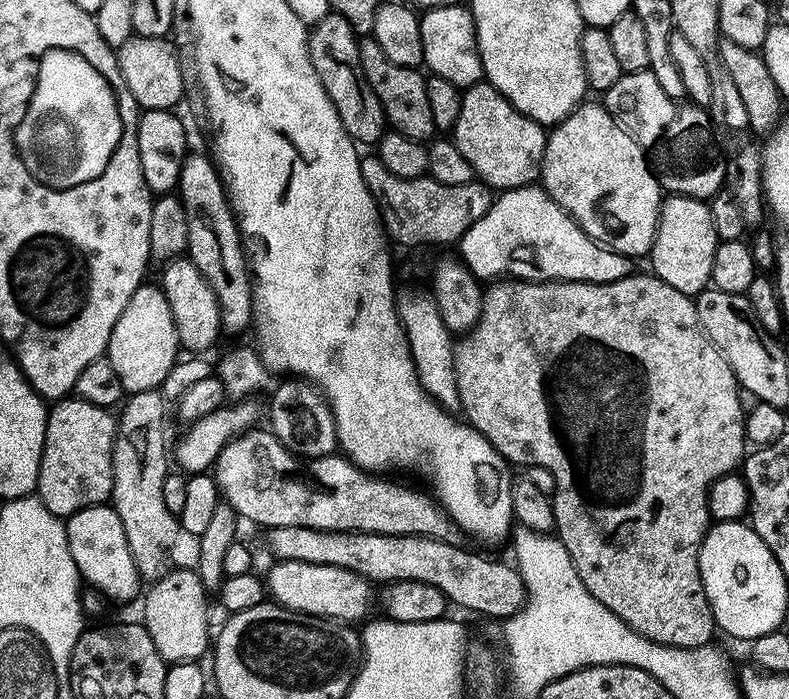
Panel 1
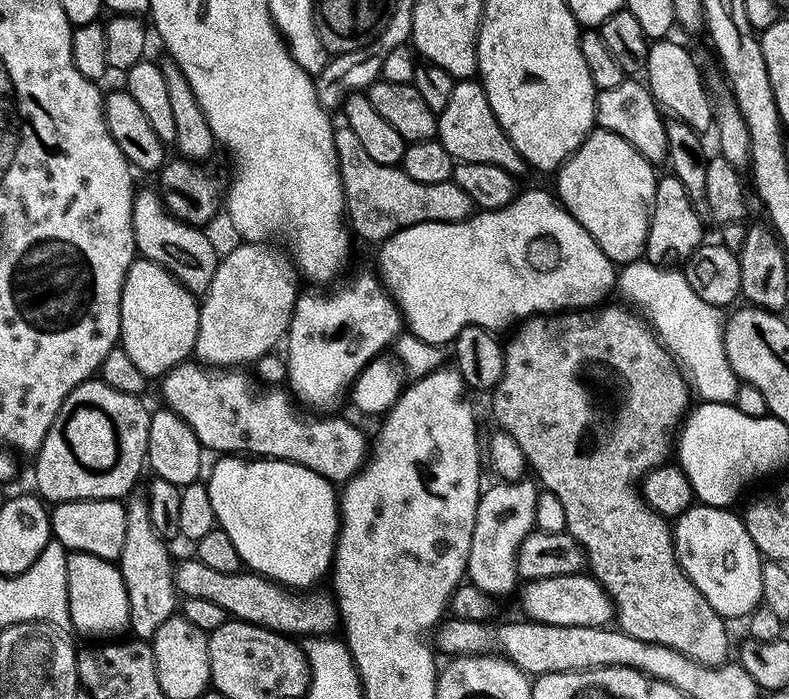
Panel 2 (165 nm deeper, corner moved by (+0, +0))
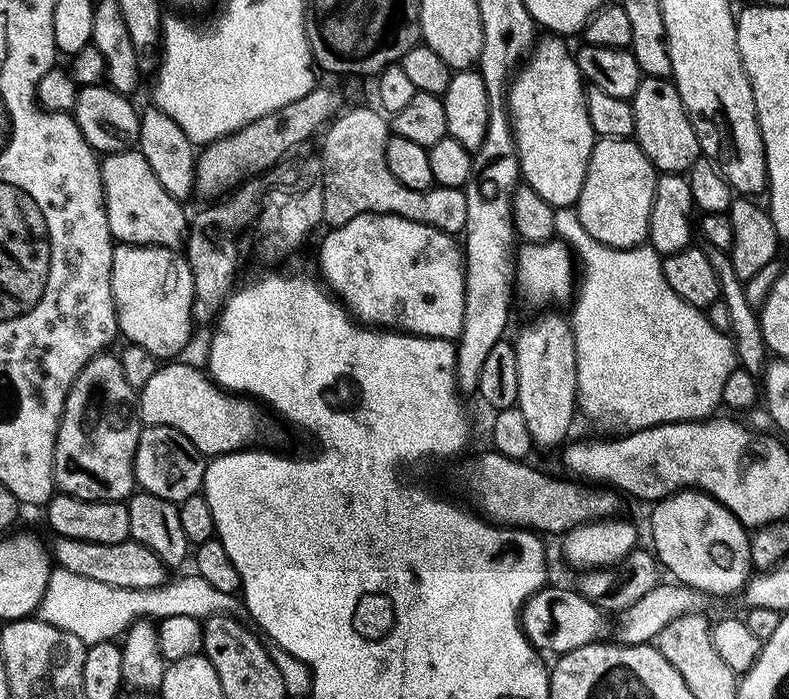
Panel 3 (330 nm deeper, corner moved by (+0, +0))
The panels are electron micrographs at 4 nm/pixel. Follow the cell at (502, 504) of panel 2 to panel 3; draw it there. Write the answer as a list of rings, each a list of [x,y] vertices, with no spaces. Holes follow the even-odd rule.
[[[559,311],[541,312],[544,313],[537,320],[530,321],[514,339],[518,358],[518,398],[515,407],[522,410],[526,430],[530,430],[530,438],[537,449],[563,445],[569,439],[572,419],[578,416],[576,347],[571,323],[556,313]]]

